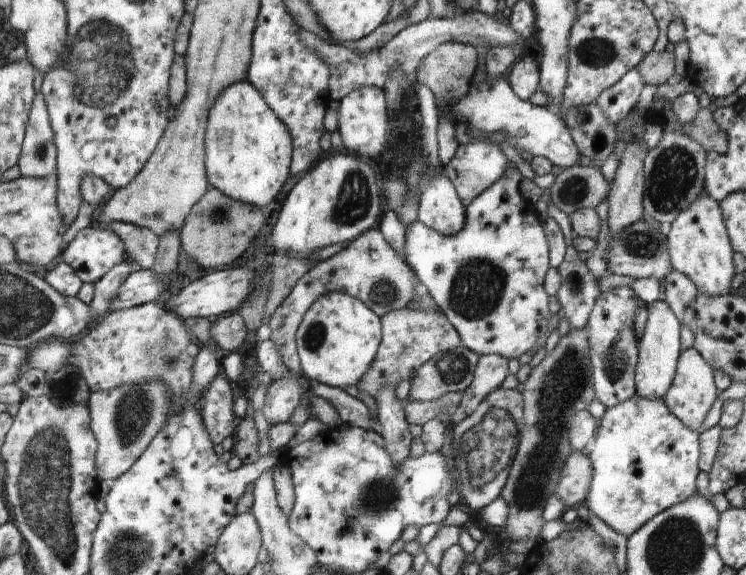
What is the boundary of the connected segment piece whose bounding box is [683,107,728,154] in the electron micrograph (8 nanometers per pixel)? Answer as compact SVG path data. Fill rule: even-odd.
M699 107L696 118L685 125L683 131L698 142L704 152L714 150L724 154L728 150L727 134L720 130L720 126L714 122L713 112L707 108Z

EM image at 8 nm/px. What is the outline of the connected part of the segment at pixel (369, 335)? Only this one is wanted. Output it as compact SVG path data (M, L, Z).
M328 292L317 299L302 318L296 332L301 371L307 380L316 380L347 391L370 370L382 338L380 317L361 299L346 292Z

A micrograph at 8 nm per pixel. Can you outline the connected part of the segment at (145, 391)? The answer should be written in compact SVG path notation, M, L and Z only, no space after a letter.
M156 380L124 384L110 392L97 392L92 394L90 410L93 418L93 429L99 440L97 456L98 474L103 481L117 481L130 472L138 460L166 424L168 408L172 408L170 388L164 382Z

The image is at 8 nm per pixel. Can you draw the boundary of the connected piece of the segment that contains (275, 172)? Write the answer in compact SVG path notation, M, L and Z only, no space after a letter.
M250 81L236 82L229 87L230 90L226 90L218 102L214 102L214 110L209 112L210 130L205 130L206 154L210 154L210 158L205 158L205 166L210 166L209 184L234 200L261 208L278 196L284 182L288 180L290 154L293 154L292 135L288 134L289 128L272 112L257 87L252 86Z

